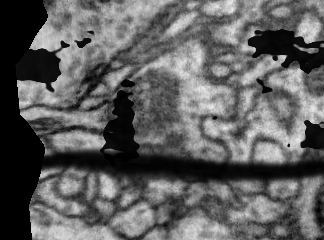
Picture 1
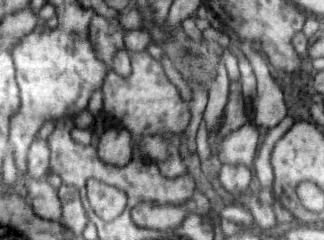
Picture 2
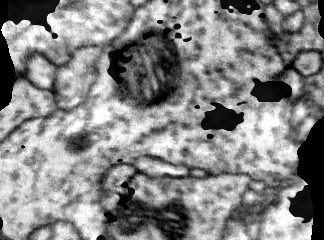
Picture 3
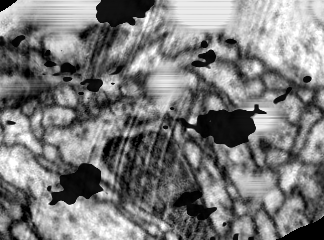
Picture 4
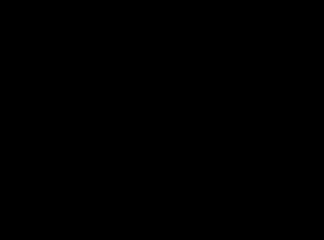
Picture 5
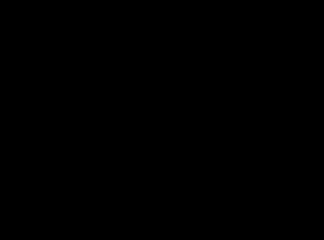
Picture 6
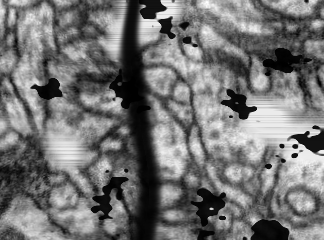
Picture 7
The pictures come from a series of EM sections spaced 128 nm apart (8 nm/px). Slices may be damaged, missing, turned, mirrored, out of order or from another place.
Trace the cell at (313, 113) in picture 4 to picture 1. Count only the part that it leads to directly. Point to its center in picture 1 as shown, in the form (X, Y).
(110, 188)

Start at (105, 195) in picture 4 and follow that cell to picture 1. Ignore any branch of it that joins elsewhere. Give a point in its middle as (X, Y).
(115, 77)

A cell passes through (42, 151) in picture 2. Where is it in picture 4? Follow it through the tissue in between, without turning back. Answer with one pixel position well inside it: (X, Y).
(250, 68)

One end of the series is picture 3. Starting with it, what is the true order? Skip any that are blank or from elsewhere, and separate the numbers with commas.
3, 7, 2, 1, 4

